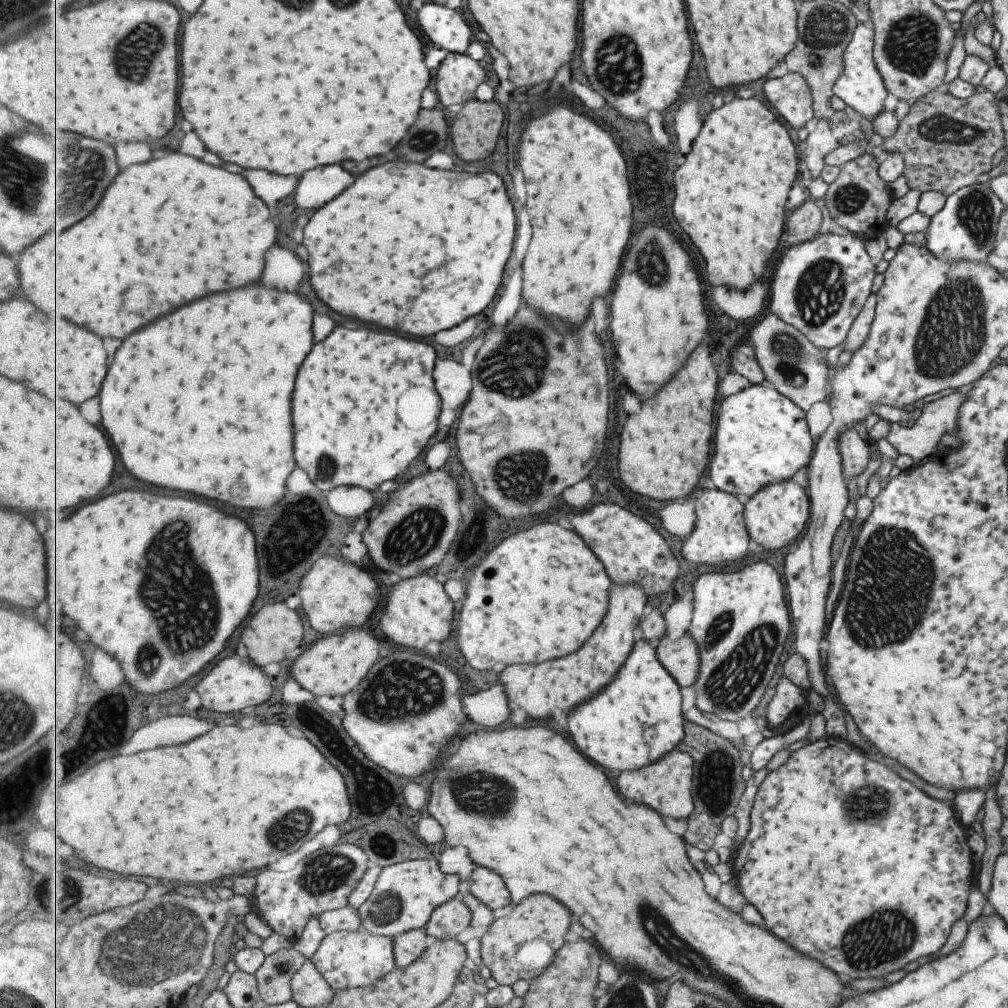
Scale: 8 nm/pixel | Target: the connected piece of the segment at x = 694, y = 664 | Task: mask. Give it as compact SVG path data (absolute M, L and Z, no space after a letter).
M689 632L678 641L666 634L660 640L656 653L681 688L694 686L700 673L700 651Z

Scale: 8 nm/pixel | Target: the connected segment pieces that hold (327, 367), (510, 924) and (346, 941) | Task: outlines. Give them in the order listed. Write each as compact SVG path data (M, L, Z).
M339 326L323 344L315 346L297 378L293 420L297 428L297 464L309 472L317 488L325 494L344 486L377 490L385 480L403 474L409 464L421 456L429 440L435 434L441 434L437 430L441 395L433 380L435 358L435 348L423 340L411 340L393 332L363 326Z
M529 896L525 904L513 907L509 914L494 920L489 930L481 938L482 965L491 972L491 979L498 985L512 985L520 980L531 982L537 978L555 960L557 952L569 940L567 932L571 928L571 912L551 896Z
M365 928L359 931L337 931L327 934L311 959L335 992L371 986L398 969L394 939L373 934Z

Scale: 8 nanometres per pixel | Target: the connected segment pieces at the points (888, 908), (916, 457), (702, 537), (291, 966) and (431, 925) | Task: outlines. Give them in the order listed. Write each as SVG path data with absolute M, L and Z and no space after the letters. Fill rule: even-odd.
M824 736L793 752L787 762L771 772L759 787L750 814L750 823L749 834L736 848L737 858L732 860L731 866L731 872L735 875L741 892L748 902L763 914L765 924L773 934L781 936L783 940L789 940L789 944L801 948L801 952L813 956L815 960L821 960L821 964L833 968L833 972L837 974L843 972L853 980L881 978L889 972L903 968L907 962L935 954L943 946L953 923L963 916L974 867L972 851L967 845L966 827L953 818L949 804L919 792L913 784L901 780L882 763L869 760L857 748L849 746L845 739ZM863 786L867 786L867 794L859 794Z
M956 391L949 392L946 396L942 395L932 402L923 403L920 414L916 416L912 426L901 427L897 423L891 423L885 440L897 450L899 455L909 456L915 466L923 464L931 456L938 455L938 444L944 435L951 434L955 438L955 432L958 430L958 410L965 399L966 394Z
M706 489L695 499L697 526L691 536L682 542L683 556L693 564L705 564L720 570L725 566L731 566L735 562L741 562L749 556L754 543L750 538L745 522L745 500L715 489Z
M291 947L267 955L256 972L262 1000L266 1004L283 1004L294 998L291 981L307 960L299 950Z
M459 896L436 908L432 919L427 923L426 931L435 940L446 941L457 938L457 934L469 926L472 926L471 909Z

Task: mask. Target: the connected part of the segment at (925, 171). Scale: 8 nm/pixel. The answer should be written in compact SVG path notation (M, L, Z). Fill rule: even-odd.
M941 89L924 94L910 104L907 116L897 123L897 130L888 139L884 139L884 152L899 152L903 159L902 175L906 178L908 188L923 191L937 191L945 196L953 194L958 188L975 183L979 174L990 170L993 154L1004 146L1003 130L999 122L997 104L993 93L985 91L974 93L967 98L958 99Z

